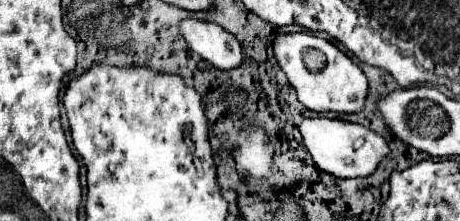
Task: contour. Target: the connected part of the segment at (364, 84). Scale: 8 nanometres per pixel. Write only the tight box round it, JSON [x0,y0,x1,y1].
[273,34,369,114]

